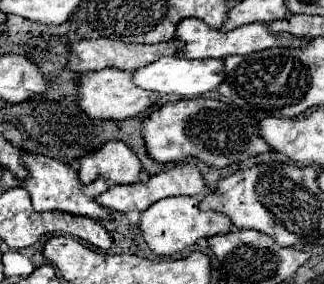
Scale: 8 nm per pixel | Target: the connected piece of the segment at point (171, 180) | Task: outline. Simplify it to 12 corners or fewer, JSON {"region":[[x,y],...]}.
{"region":[[181,163],[145,183],[111,185],[97,201],[145,211],[173,195],[209,195],[199,167]]}

